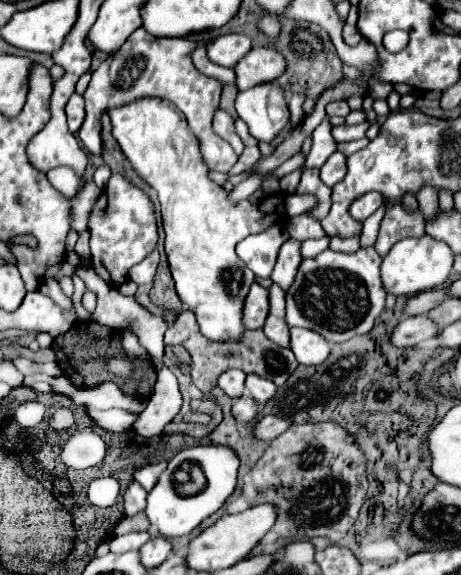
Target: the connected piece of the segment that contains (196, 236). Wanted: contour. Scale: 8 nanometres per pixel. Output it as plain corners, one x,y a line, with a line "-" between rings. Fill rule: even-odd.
142,97
132,103
120,105
116,109
108,111
112,119
112,133
116,141
120,143
124,155
132,163
132,167
144,177
148,185
152,185
158,193
160,209
162,209
162,227
166,233
166,255
170,263
172,277
176,281
176,295
180,301
196,315
200,333
208,337
210,341
226,343
226,341
238,341
246,327
248,329
260,329
266,323
270,301
268,301
268,289
264,289
260,283
254,283
248,301
246,299
246,265
236,257
236,243
252,233
266,231
272,225
282,225
286,221
286,205
284,195
274,193
264,199
264,203
250,203
250,201
230,201
230,191
222,189
218,183
214,183
208,173
208,165
200,153
200,145
196,135
190,131
183,113
178,111
170,101
164,101
160,97

